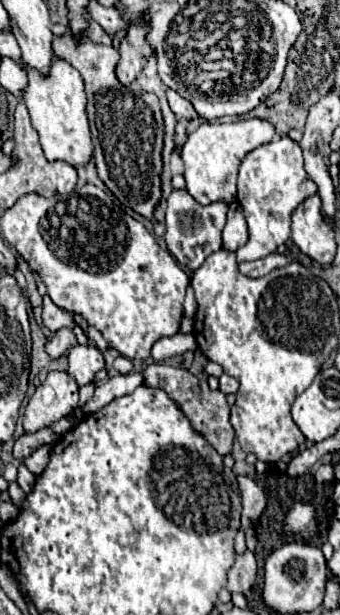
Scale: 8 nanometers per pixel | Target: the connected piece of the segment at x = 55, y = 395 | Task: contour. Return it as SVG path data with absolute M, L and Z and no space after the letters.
M51 371L47 375L47 379L37 387L37 391L33 393L33 397L29 399L29 403L25 407L25 415L23 415L25 433L35 433L41 427L49 427L51 423L59 421L61 417L65 417L67 413L77 409L77 401L79 401L77 381L65 371Z

